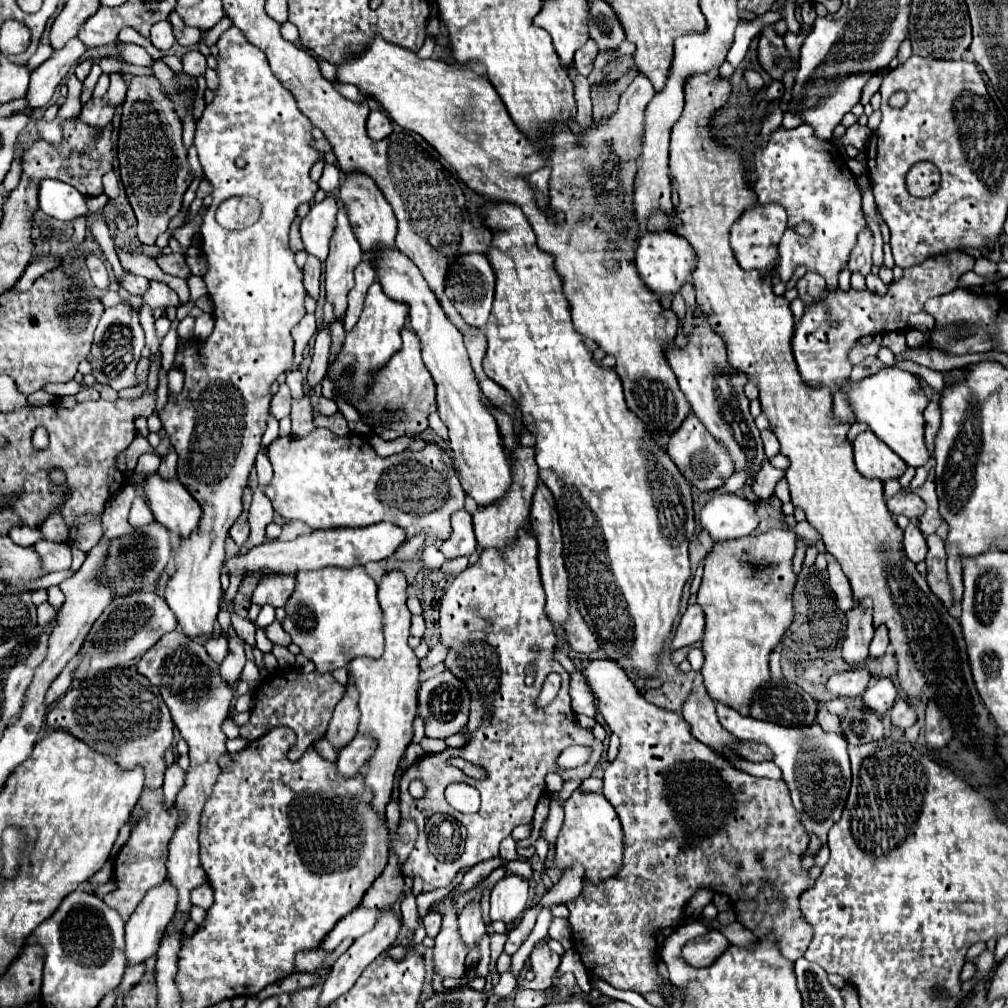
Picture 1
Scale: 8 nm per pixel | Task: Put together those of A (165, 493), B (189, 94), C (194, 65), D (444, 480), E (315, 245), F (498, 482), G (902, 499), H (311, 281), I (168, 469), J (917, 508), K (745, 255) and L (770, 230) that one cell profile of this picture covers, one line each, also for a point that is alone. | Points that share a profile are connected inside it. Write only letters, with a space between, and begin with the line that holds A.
A
B
C
D
E
F
G J
H
I
K L

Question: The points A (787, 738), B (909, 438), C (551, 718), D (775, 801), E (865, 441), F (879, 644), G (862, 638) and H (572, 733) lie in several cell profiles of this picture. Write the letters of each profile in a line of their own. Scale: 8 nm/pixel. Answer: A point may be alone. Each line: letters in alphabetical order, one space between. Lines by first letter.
A
B
C H
D
E
F
G

